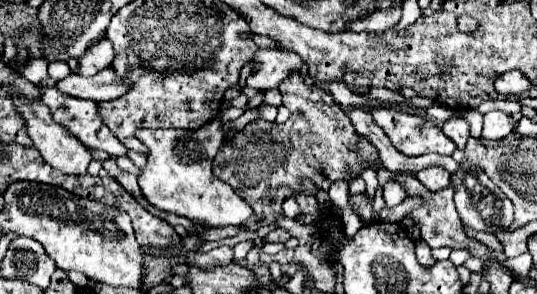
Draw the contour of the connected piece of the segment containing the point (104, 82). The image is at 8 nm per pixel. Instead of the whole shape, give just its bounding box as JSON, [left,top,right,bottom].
[58,66,130,102]

